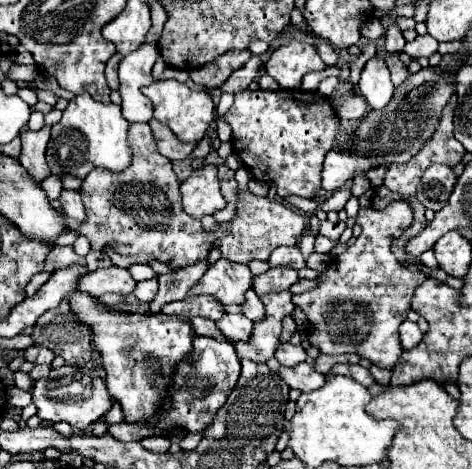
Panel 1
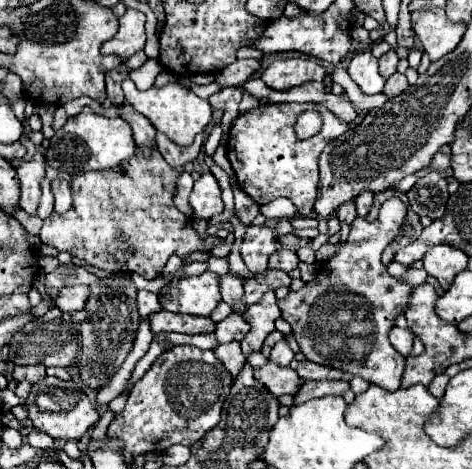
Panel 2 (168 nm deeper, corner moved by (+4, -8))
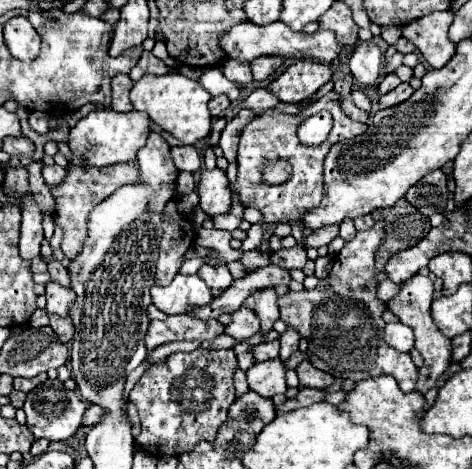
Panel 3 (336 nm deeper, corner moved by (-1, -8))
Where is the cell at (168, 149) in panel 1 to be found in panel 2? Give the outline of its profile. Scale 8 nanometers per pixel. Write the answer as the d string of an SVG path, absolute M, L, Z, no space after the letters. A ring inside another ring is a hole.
M157 132L157 150L163 154L167 164L179 168L187 162L193 162L199 156L205 139L205 132L201 132L199 136L195 136L195 142L191 146L179 146L179 144L171 142L163 132Z

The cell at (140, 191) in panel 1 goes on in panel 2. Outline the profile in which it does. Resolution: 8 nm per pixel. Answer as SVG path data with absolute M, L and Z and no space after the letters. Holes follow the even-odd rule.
M137 148L135 156L119 168L79 174L71 180L73 208L65 214L51 214L39 238L59 252L71 252L89 266L109 272L119 272L127 266L129 272L155 278L169 256L187 258L197 250L207 252L225 242L225 238L215 234L201 238L197 230L189 226L189 218L175 208L175 180L181 172L181 168L171 168L159 150L153 148L153 152L145 156L145 152Z

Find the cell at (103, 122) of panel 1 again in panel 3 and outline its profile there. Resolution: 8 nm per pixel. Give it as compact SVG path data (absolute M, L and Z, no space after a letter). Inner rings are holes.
M94 110L86 118L82 118L76 128L70 130L70 150L72 160L70 164L78 166L110 166L118 162L132 162L136 160L136 152L146 144L150 128L150 116L146 112L130 110L130 112L116 112L116 110Z

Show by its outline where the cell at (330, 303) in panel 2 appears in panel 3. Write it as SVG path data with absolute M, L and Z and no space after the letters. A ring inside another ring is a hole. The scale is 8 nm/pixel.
M382 222L374 224L370 230L358 232L354 240L346 242L334 258L328 278L320 280L314 290L288 292L278 298L280 318L308 340L308 360L316 368L332 374L334 378L348 378L352 382L366 380L374 374L390 374L396 378L402 392L412 392L418 368L414 366L410 354L390 348L382 340L382 312L386 310L386 304L376 298L378 282L374 280L374 254L382 242L382 236Z

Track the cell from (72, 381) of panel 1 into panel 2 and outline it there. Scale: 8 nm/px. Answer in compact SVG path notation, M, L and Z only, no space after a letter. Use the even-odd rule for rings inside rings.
M47 376L43 382L37 382L31 388L25 406L29 410L29 418L35 428L47 432L53 438L63 440L79 440L99 420L99 412L95 404L89 400L89 396L81 390L73 390L71 382L61 382L61 378L55 376Z

